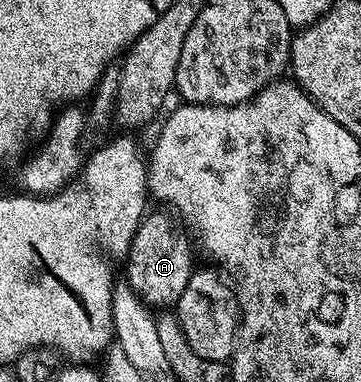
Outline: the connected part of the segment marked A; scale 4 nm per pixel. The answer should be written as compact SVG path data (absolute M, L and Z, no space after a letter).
M168 212L152 213L141 218L141 226L135 231L129 256L123 261L124 280L150 310L165 311L176 306L179 295L183 295L183 287L187 287L191 279L195 269L195 245L190 234Z

